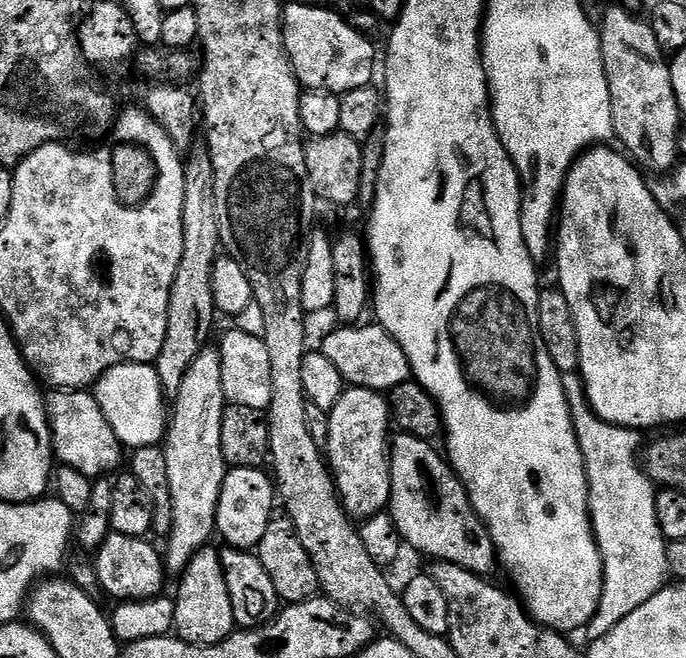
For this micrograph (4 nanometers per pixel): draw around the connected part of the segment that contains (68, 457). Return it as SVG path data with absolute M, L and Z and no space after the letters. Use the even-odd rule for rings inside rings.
M56 390L51 394L53 396L47 397L46 407L55 459L59 463L61 460L66 467L73 468L71 471L81 477L99 478L111 473L110 470L115 466L121 449L95 395L88 390Z

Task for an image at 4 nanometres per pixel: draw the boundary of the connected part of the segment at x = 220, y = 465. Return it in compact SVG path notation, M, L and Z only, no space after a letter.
M201 354L186 370L182 386L174 394L176 417L172 420L172 429L168 432L168 445L163 445L164 465L166 466L166 493L172 503L172 529L168 532L168 553L162 559L169 573L183 573L185 565L192 555L209 543L216 532L216 503L220 497L220 487L224 481L226 465L222 454L222 418L226 401L222 390L222 376L219 355Z

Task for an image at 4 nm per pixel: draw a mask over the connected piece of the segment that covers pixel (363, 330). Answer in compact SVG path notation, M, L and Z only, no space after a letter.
M379 324L373 326L340 326L325 336L320 354L331 362L347 385L388 392L411 379L411 368L405 352Z

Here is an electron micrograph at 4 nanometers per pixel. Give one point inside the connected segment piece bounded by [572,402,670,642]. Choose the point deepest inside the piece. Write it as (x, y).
(621, 496)

